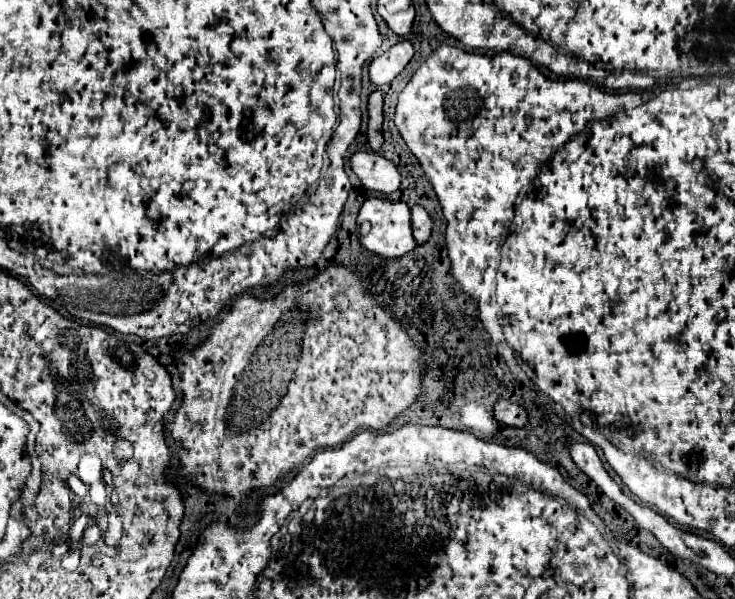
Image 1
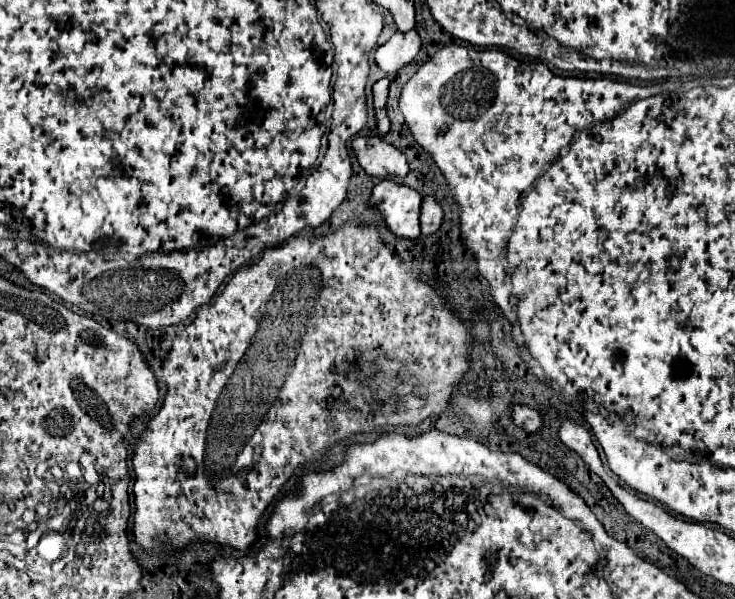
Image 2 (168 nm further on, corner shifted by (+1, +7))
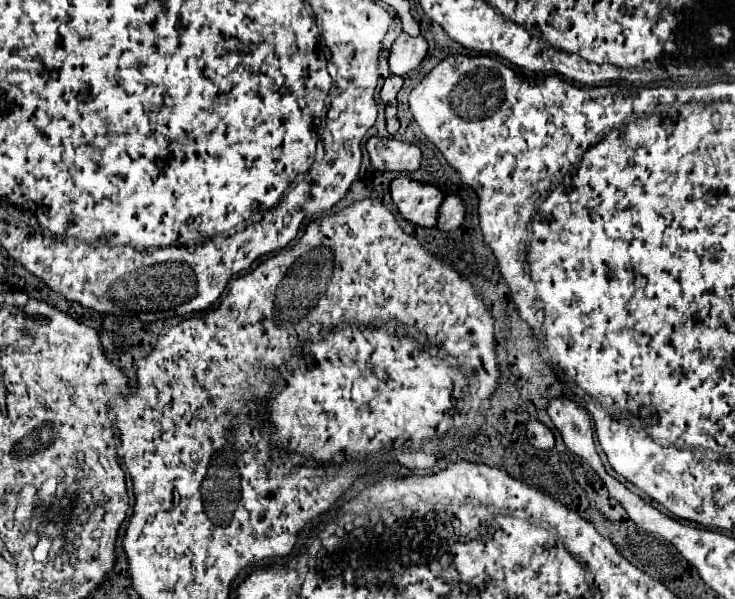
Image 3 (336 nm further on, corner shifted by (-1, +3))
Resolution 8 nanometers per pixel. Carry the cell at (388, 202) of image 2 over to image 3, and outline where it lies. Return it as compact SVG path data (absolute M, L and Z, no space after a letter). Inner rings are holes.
M401 175L391 181L389 193L399 213L417 227L435 227L437 211L443 201L443 193L427 183L419 183Z

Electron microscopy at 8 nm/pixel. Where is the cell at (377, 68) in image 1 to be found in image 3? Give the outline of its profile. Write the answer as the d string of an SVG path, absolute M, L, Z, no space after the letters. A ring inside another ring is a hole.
M401 33L389 53L389 69L393 75L405 75L413 71L423 57L427 55L427 41L419 37L411 37L407 33Z

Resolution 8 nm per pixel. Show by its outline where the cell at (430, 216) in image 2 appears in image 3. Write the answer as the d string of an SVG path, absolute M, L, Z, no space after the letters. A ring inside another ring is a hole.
M445 195L441 207L439 207L439 219L437 219L437 229L441 231L453 231L463 223L465 217L465 207L459 197L455 195Z

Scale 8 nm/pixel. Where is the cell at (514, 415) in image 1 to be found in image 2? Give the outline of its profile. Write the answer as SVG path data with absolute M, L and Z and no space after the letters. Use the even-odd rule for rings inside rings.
M515 405L515 409L513 409L513 421L521 429L525 429L527 433L537 433L543 427L541 415L535 409L525 407L525 405Z

